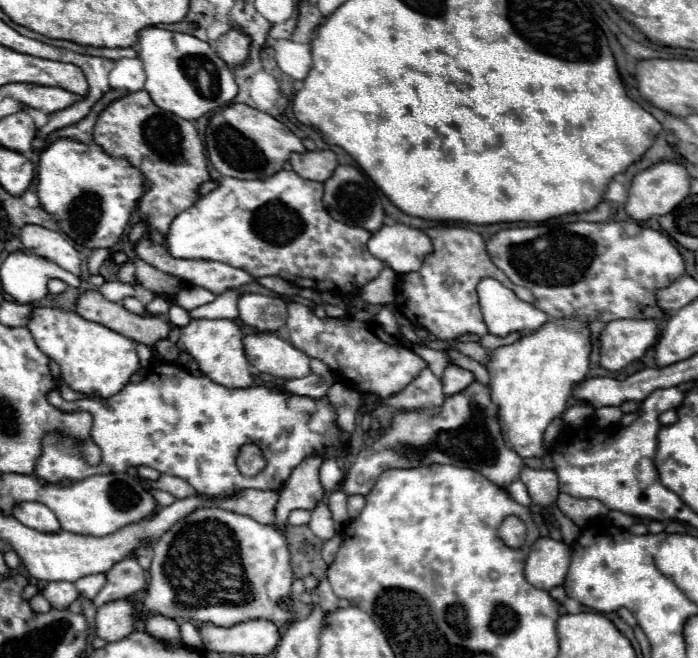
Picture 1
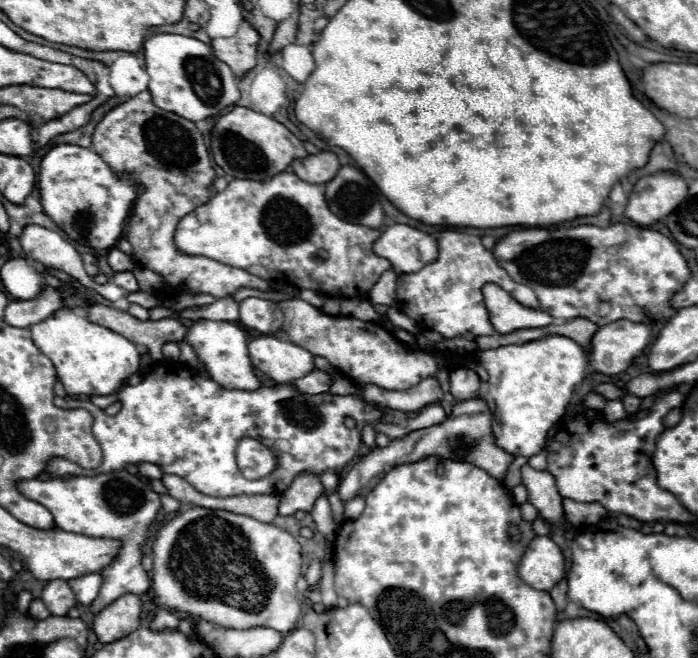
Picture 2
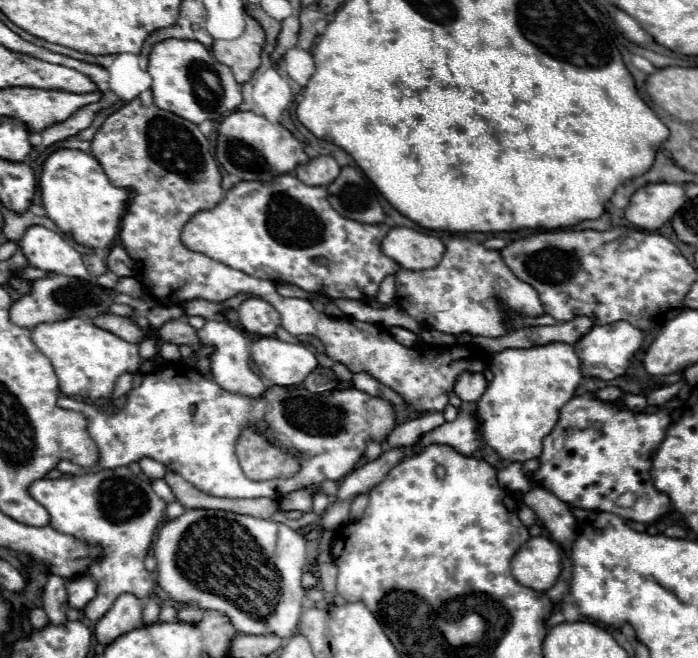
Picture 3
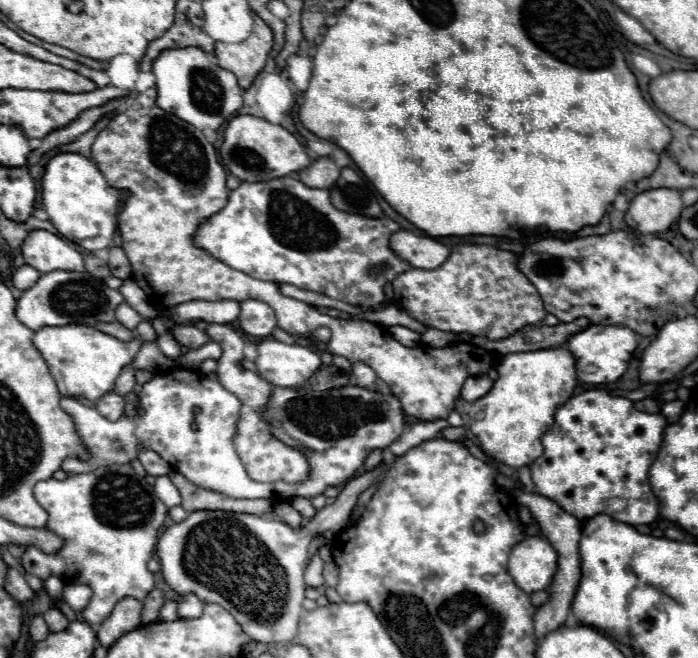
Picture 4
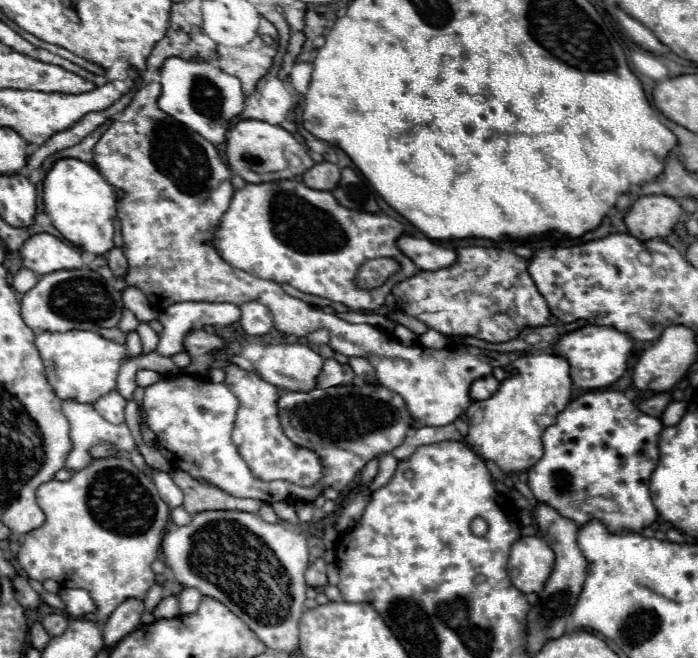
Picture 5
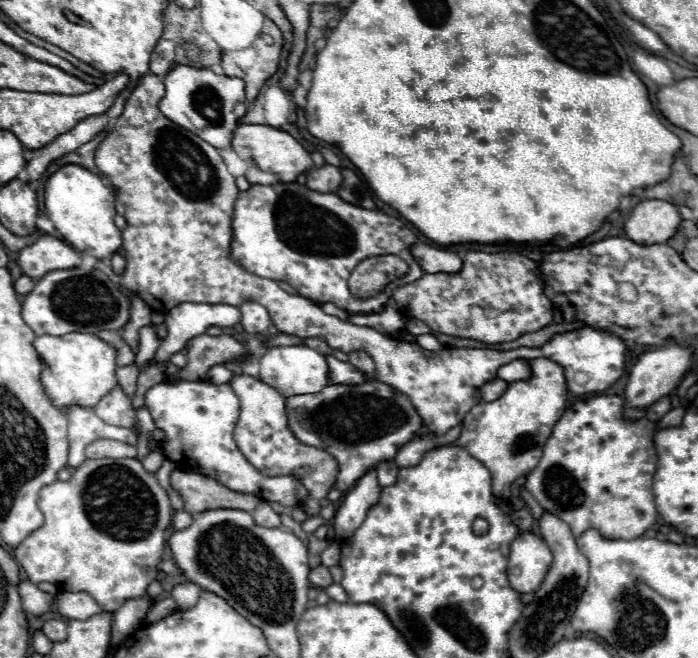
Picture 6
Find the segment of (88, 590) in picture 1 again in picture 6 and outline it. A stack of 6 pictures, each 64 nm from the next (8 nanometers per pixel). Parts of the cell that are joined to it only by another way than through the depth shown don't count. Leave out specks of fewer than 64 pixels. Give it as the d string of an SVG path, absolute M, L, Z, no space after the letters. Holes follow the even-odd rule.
M60 592L56 596L56 606L58 606L58 612L60 616L64 618L78 618L78 620L84 620L84 618L90 618L92 614L100 612L102 608L86 594L86 592Z

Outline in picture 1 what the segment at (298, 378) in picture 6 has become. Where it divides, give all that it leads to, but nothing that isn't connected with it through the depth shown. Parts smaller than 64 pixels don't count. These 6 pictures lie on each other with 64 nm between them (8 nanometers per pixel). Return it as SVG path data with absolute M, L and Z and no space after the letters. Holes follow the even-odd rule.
M258 332L244 338L248 362L266 374L282 380L304 378L310 374L310 358L294 344L278 338L272 332Z

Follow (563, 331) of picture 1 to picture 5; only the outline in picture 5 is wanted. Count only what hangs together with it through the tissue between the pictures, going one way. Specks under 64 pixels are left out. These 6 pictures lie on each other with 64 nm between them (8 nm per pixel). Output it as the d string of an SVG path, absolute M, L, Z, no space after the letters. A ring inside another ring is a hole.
M528 354L524 358L514 360L508 370L512 378L504 380L498 392L488 400L472 402L468 408L468 434L466 444L484 460L494 462L504 474L520 474L530 470L542 456L542 434L548 426L556 422L556 416L566 408L572 396L572 380L570 380L570 366L564 358L554 354Z

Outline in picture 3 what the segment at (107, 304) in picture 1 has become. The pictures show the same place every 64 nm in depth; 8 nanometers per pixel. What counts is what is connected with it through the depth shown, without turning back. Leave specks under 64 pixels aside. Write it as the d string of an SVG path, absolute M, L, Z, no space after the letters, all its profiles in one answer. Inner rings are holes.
M108 314L108 316L98 316L96 320L92 320L94 326L102 328L102 330L108 330L112 334L116 334L118 338L126 340L126 342L142 342L146 338L146 332L142 332L134 320L130 318L120 318L120 316L114 316L114 314ZM170 320L158 330L158 340L168 340L174 344L196 346L200 342L196 330L186 320Z

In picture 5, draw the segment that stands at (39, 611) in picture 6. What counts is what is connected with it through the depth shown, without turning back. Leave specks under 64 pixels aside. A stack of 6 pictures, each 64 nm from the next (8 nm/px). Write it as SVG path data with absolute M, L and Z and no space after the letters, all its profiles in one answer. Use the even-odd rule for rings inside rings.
M16 576L16 580L12 582L14 584L14 590L16 590L16 600L28 608L28 610L34 610L42 604L42 598L40 594L30 586L28 578L22 578L22 576Z

